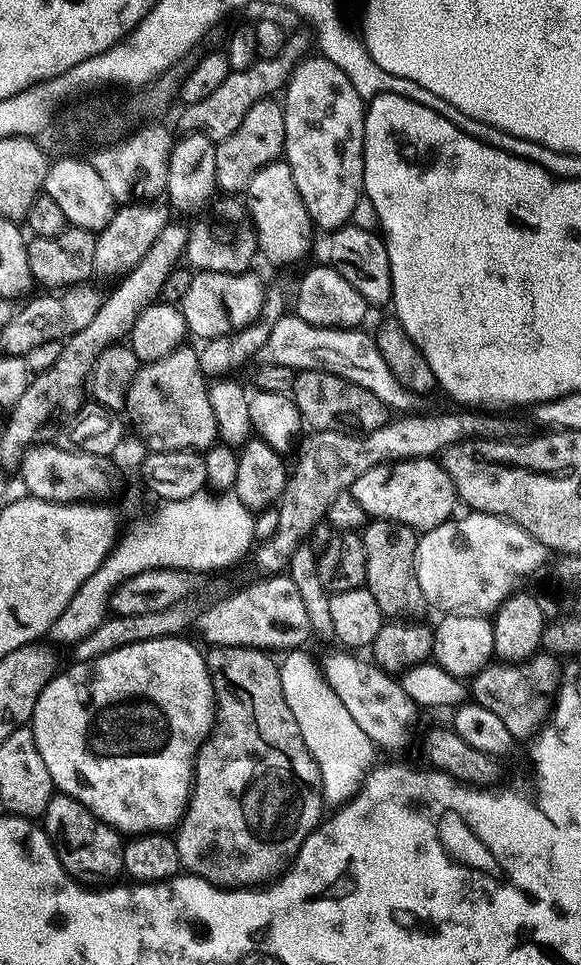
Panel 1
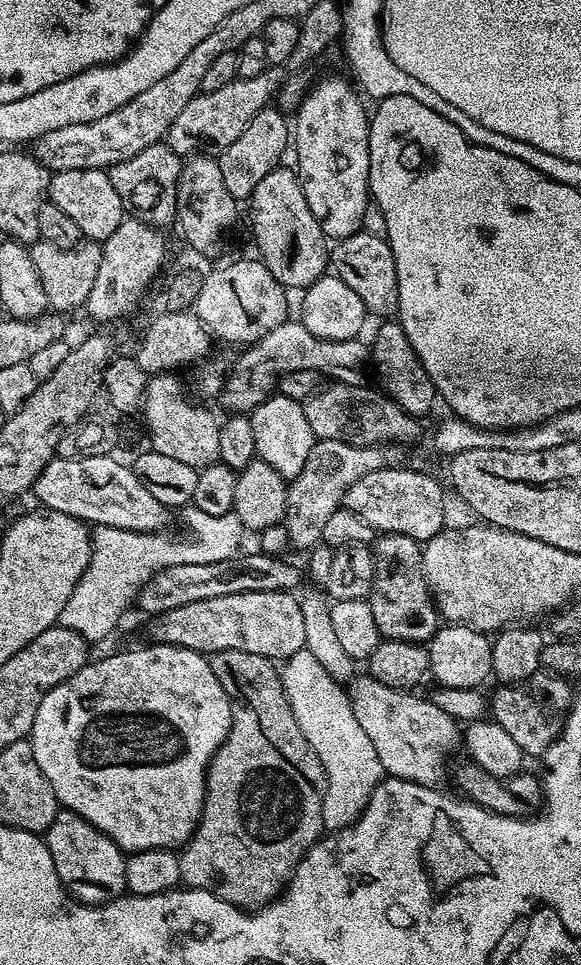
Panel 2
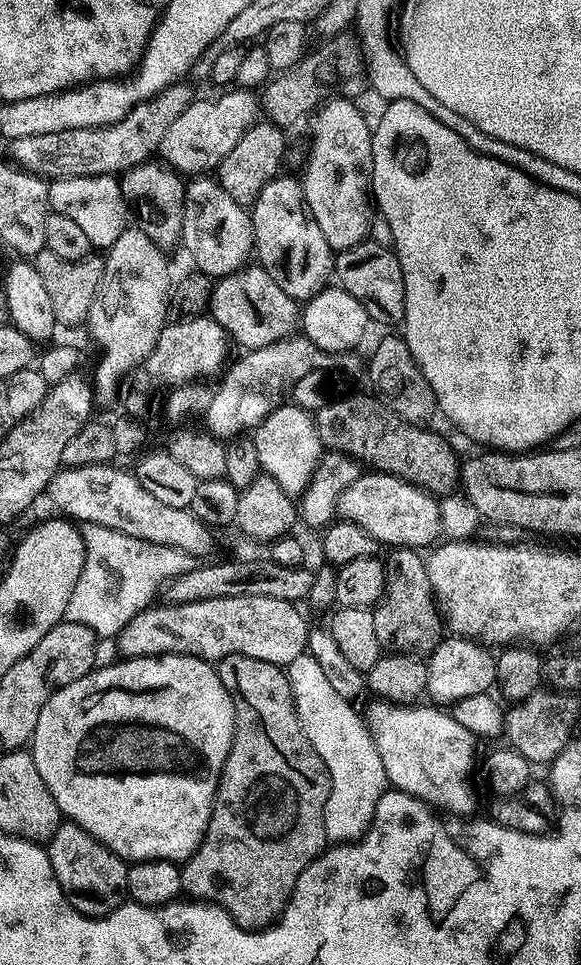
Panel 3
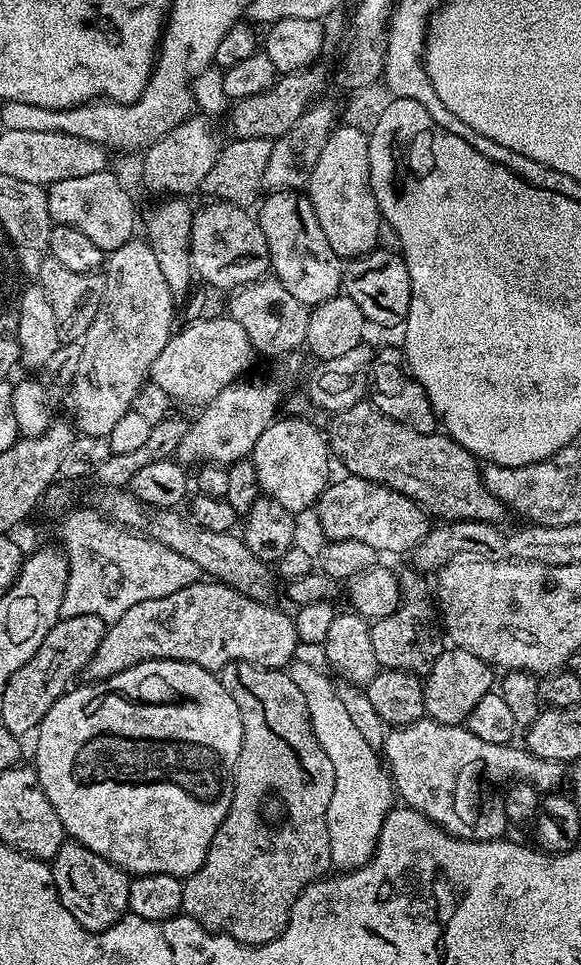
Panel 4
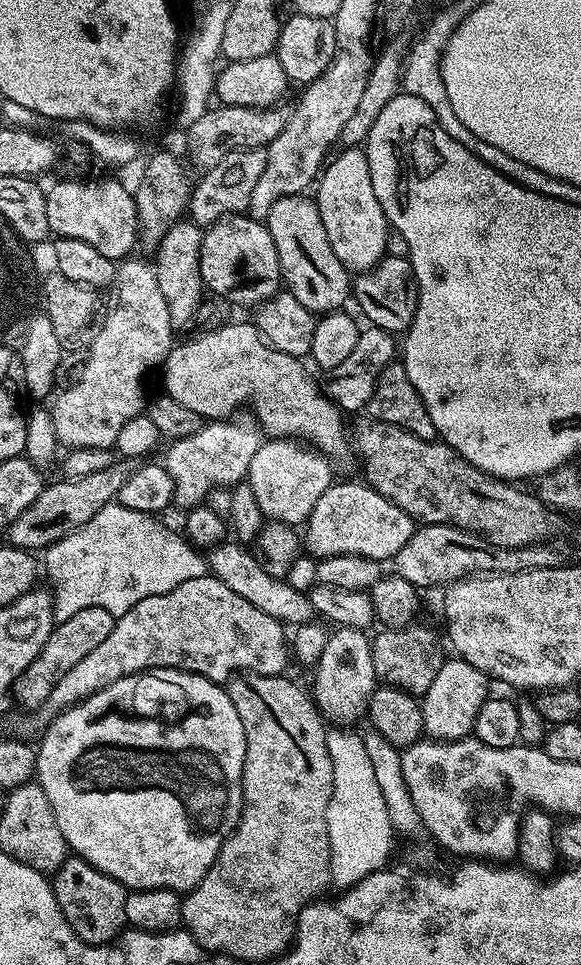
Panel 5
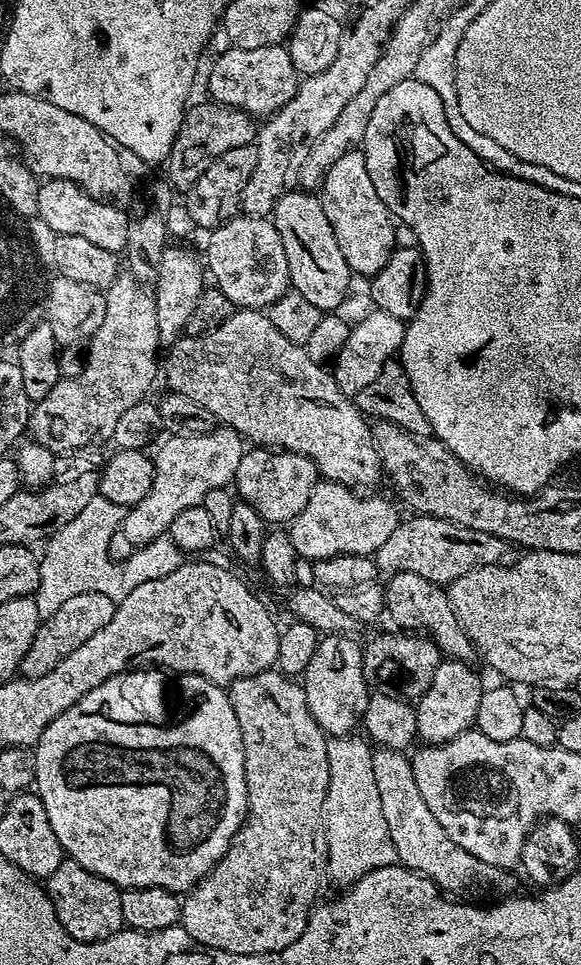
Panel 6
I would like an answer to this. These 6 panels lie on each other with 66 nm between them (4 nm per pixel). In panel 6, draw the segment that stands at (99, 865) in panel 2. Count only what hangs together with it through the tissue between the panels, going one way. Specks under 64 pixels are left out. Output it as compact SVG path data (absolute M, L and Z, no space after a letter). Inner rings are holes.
M67 858L64 859L60 863L58 870L46 877L46 891L56 911L58 922L62 922L62 930L66 934L70 934L70 938L74 938L78 942L98 944L102 940L111 940L117 932L125 927L124 919L122 918L121 889L110 883L106 878L102 878L82 866L78 866L78 862Z

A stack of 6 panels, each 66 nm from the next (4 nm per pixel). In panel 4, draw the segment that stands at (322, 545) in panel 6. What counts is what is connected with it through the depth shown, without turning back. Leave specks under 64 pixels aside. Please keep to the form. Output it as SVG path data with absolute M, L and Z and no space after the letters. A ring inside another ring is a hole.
M345 475L343 479L337 484L336 481L329 483L318 501L320 528L324 531L325 541L366 542L366 546L374 546L377 554L411 553L423 542L430 527L430 517L420 505L381 484L350 475Z

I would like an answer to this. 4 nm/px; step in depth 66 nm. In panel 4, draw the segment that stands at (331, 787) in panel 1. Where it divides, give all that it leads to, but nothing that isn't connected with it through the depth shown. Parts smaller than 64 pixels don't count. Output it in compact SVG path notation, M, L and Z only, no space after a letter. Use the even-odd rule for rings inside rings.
M299 660L291 665L290 675L294 686L302 690L302 698L306 698L314 738L318 738L326 758L330 758L334 765L334 795L330 797L330 806L326 810L332 863L340 870L363 868L374 854L386 814L394 807L392 777L378 752L370 748L353 725L353 719L346 714L333 677L327 671L319 672L314 665Z

